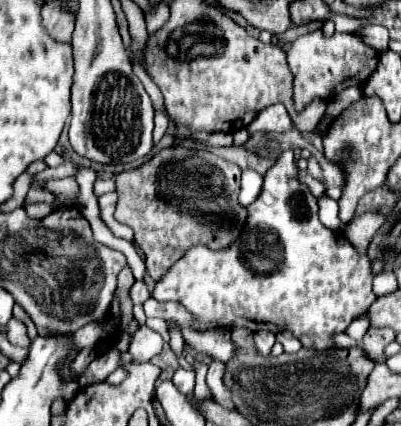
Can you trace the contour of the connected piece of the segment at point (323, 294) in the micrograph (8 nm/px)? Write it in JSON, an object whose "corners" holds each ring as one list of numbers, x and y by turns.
{"corners":[[292,151,279,153,275,165,264,175,262,193,248,207,244,235,226,251,210,251,202,245,190,247,186,255,174,263,168,275,156,283,152,297,158,301,182,303,204,327,236,327,240,319,252,319,256,323,272,323,270,331,274,333,288,329,304,347,314,349,334,347,332,335,342,333,350,321,366,313,376,301,368,255,360,255,348,239,346,243,340,243,338,233,320,223,314,195,298,181]]}

